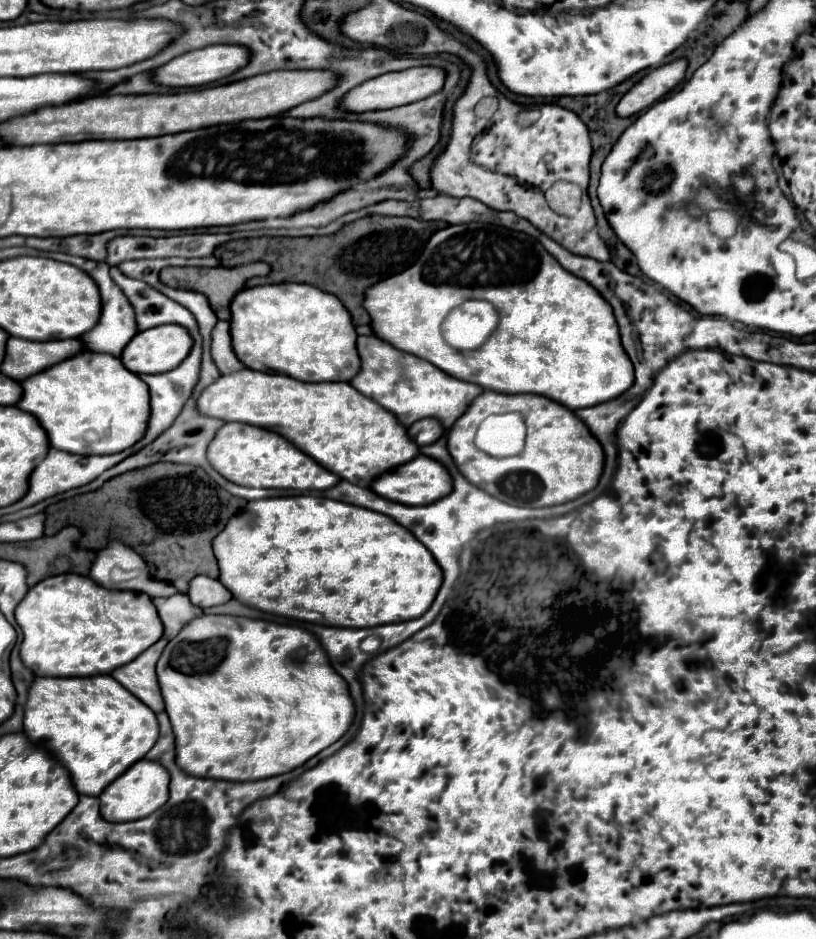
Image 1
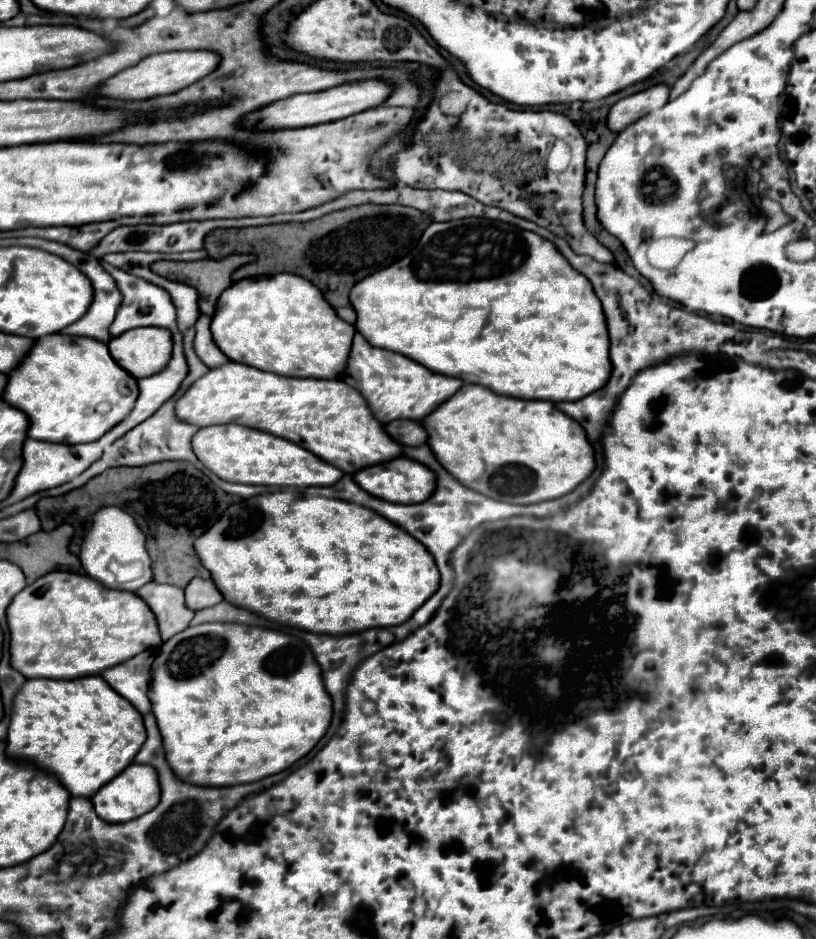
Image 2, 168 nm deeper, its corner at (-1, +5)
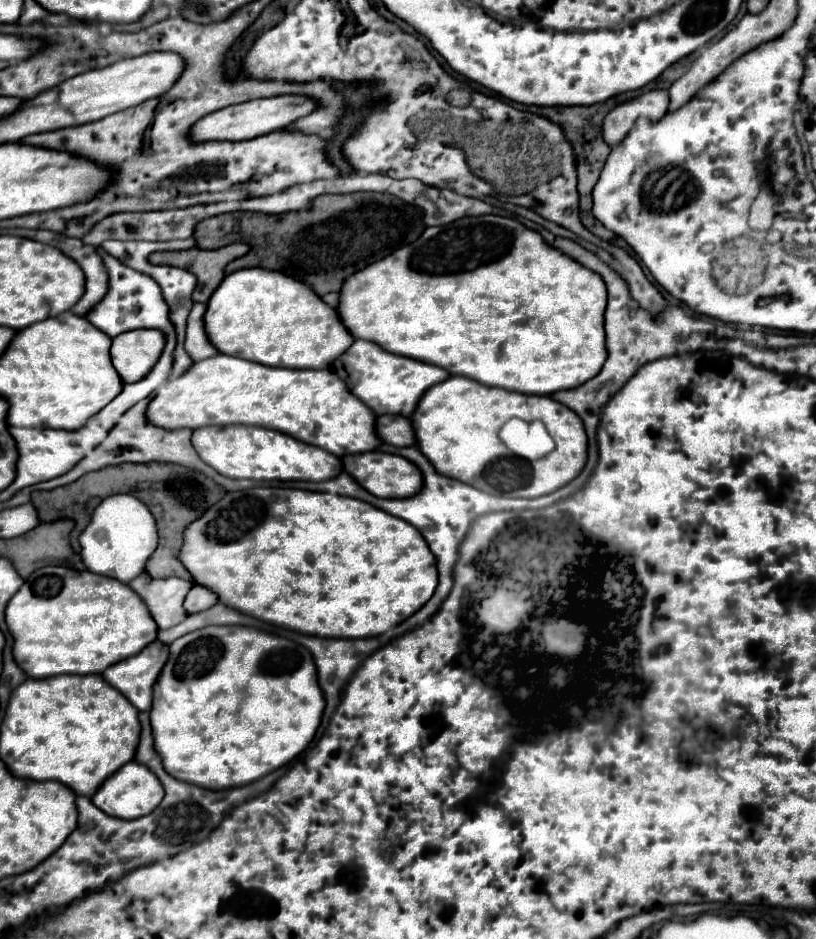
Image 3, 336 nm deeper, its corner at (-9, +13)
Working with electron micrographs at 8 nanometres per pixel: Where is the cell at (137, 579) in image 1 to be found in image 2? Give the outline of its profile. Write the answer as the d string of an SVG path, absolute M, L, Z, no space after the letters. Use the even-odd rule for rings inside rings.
M117 506L101 508L97 516L93 516L93 526L83 538L79 558L87 576L91 576L93 580L101 582L107 588L137 592L137 588L153 580L151 560L145 550L145 534L135 524L133 516L129 516Z

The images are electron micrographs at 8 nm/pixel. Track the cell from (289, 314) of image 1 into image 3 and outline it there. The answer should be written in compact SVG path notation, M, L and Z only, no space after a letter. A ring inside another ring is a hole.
M237 270L219 284L207 302L205 332L211 344L227 356L281 368L329 368L353 344L337 312L305 284L275 270Z

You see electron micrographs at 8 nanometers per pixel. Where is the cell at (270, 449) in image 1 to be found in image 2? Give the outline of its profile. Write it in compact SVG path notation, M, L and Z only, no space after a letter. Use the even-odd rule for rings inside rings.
M219 424L201 428L193 436L193 452L197 458L215 472L221 480L239 484L263 484L263 486L329 486L335 484L343 472L323 462L309 450L241 424Z

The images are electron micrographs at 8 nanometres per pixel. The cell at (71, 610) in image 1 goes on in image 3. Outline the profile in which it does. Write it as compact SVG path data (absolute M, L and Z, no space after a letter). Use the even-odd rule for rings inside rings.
M45 566L35 570L5 610L7 628L13 636L13 658L27 678L51 678L61 674L103 674L105 668L141 652L157 640L157 626L145 608L145 602L119 580L77 572L67 566Z

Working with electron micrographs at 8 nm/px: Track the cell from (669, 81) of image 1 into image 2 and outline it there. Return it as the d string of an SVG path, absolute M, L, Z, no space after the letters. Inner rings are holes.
M659 82L643 92L627 96L617 104L613 104L609 112L609 128L613 132L621 132L647 112L661 108L661 104L665 104L667 100L669 100L669 86L665 82Z

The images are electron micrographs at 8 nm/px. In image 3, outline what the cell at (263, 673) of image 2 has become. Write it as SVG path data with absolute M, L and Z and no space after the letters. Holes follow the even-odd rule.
M207 626L207 628L195 630L191 634L185 634L185 636L177 638L169 648L171 648L169 660L163 666L163 670L161 670L161 674L155 682L155 688L153 688L151 730L153 730L153 746L157 750L157 754L161 756L163 768L173 778L177 778L181 782L197 784L201 788L209 788L209 790L239 788L239 786L251 784L251 782L267 776L269 772L277 770L279 766L291 762L313 740L313 736L319 728L319 722L321 722L325 698L323 698L323 692L317 684L317 670L315 670L313 658L307 652L307 648L303 648L303 646L299 646L299 644L287 640L287 638L273 636L273 634L267 634L267 632L259 632L257 628L247 628L247 626Z

